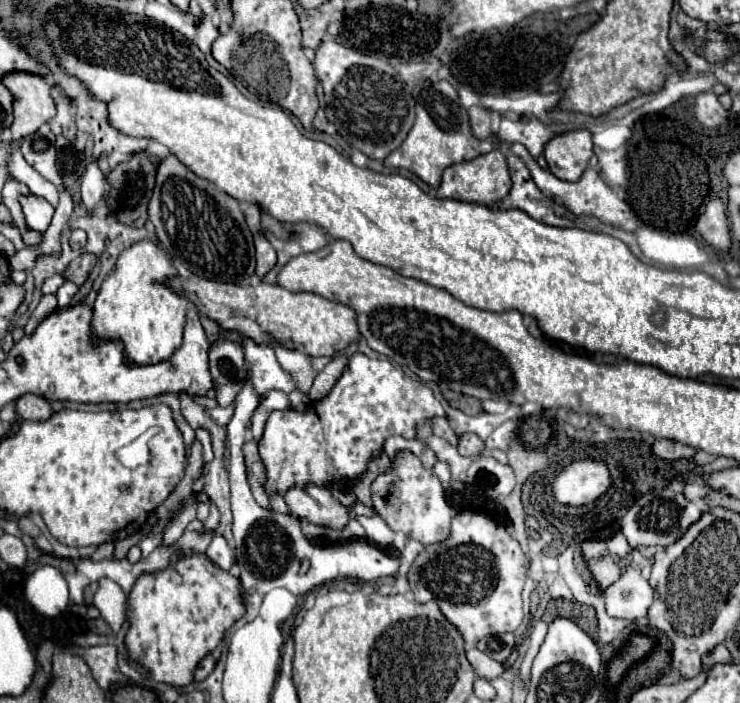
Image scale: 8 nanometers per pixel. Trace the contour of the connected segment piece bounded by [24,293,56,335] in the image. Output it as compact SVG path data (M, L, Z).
M54 293L44 295L42 301L40 301L40 305L34 309L32 317L28 319L28 323L26 323L26 327L24 327L24 335L32 335L32 331L38 327L38 323L40 323L42 319L46 319L54 309L56 309L56 295L54 295Z

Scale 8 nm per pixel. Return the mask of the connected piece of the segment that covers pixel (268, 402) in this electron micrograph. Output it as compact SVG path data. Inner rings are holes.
M272 391L268 393L268 397L264 397L260 401L260 405L256 407L256 423L252 421L252 435L258 441L262 437L264 431L264 423L268 419L268 415L276 409L290 409L290 401L288 401L288 393L280 393L280 391Z

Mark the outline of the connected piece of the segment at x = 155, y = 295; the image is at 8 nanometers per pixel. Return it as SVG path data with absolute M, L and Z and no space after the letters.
M140 241L128 247L118 257L114 273L110 273L102 283L92 307L92 343L120 341L124 345L124 359L130 365L154 365L172 357L172 353L182 345L188 305L186 297L180 297L162 285L166 277L174 275L176 269L156 243Z

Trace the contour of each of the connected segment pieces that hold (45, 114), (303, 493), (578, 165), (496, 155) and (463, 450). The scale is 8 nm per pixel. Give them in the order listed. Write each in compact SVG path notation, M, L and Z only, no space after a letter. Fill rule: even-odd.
M10 73L2 83L14 97L14 139L36 133L42 123L48 123L56 115L50 87L42 77L32 73Z
M316 485L294 487L286 493L284 501L294 517L330 529L346 527L352 513L350 507L344 507L336 497L332 497L330 489Z
M582 129L554 137L546 145L544 157L558 179L578 181L592 157L592 135Z
M494 149L488 155L480 155L472 161L464 161L464 163L448 167L444 171L442 185L438 187L436 195L440 199L456 199L456 201L464 201L464 203L480 203L486 207L494 207L508 195L510 185L512 183L510 183L510 171L506 165L506 157L500 149Z
M472 433L460 435L460 443L458 443L458 451L460 451L460 455L478 457L484 449L486 449L486 447L484 447L484 441L482 441L478 435L472 435Z

